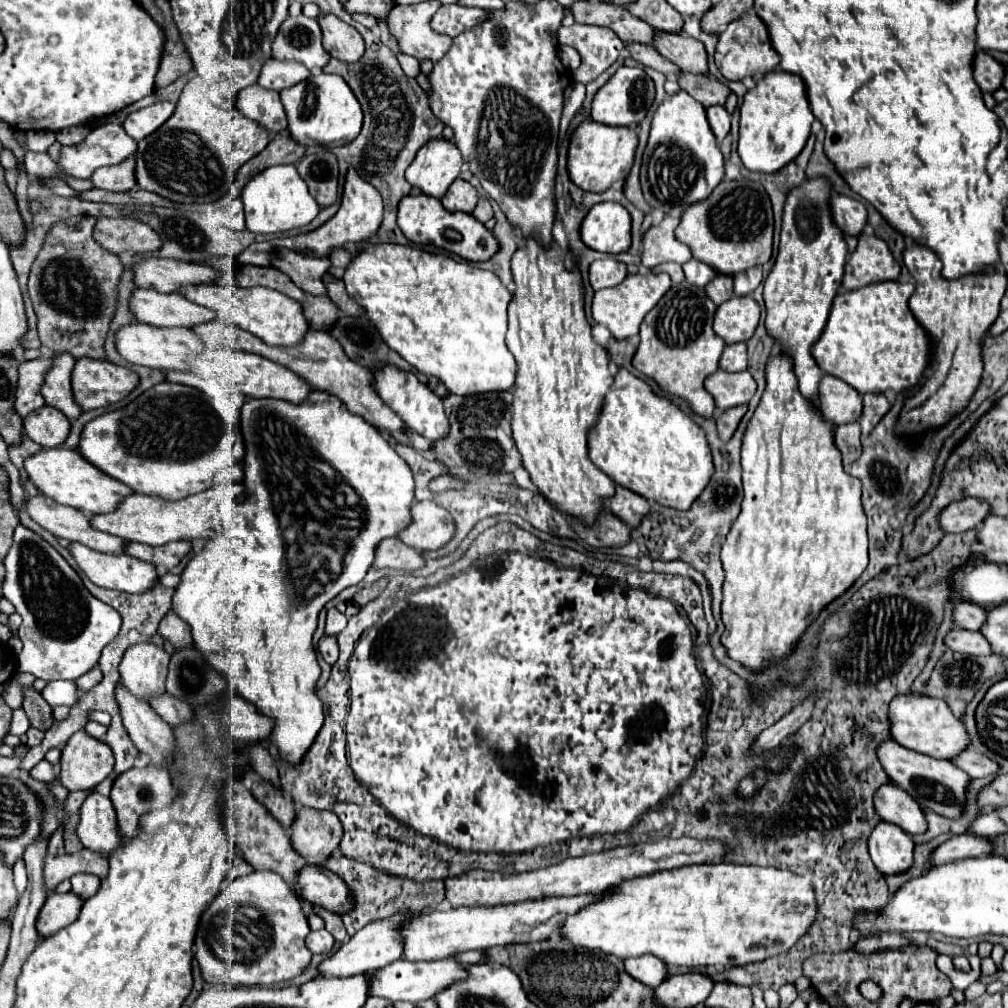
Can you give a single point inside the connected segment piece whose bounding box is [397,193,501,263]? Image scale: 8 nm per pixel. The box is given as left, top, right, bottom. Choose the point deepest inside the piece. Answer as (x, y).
(423, 219)

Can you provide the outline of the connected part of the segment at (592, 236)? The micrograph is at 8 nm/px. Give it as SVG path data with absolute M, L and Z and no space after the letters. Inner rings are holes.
M597 203L581 223L581 241L601 253L623 253L631 247L631 217L619 203Z

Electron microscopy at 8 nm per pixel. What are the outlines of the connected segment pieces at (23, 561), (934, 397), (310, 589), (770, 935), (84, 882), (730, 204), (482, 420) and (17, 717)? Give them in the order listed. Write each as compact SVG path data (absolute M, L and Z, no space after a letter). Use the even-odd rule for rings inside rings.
M17 525L3 565L7 571L3 593L23 617L19 627L19 639L23 641L23 651L17 655L19 671L33 673L43 681L75 681L91 671L101 649L121 629L119 613L95 599L69 563L43 537L23 525Z
M921 245L907 247L903 263L915 279L915 293L909 299L909 307L931 337L933 361L927 367L925 383L903 403L899 429L903 429L903 433L929 433L947 425L955 415L967 409L973 399L983 375L981 341L999 315L1007 277L995 269L985 275L967 275L957 281L945 281L941 277L941 261L937 255Z
M313 391L311 397L307 401L303 401L301 405L293 405L289 401L277 401L277 399L249 399L249 401L245 401L245 405L241 409L241 431L243 431L243 439L245 439L245 461L243 457L239 463L233 463L233 465L217 471L213 478L214 484L235 482L241 487L233 486L232 495L230 493L225 495L225 497L230 496L228 504L221 503L223 533L215 539L209 539L205 549L187 563L187 567L181 575L181 585L177 587L177 591L173 595L173 611L191 627L193 645L201 649L199 651L201 657L205 657L205 661L211 663L213 669L217 669L217 673L227 677L225 693L228 696L233 694L243 697L245 701L253 703L261 715L267 715L275 721L267 741L271 745L275 745L277 755L283 763L297 767L303 761L307 749L313 745L313 741L323 725L323 719L325 719L323 703L315 695L321 667L317 663L317 655L311 645L311 637L317 627L317 615L323 609L323 605L327 601L331 601L333 597L337 597L343 589L363 581L369 567L373 565L375 549L377 549L379 541L383 541L385 537L397 537L411 523L411 505L413 505L415 483L413 483L413 473L411 473L409 465L395 453L395 449L385 441L385 437L375 427L367 425L367 421L363 417L353 415L337 397L321 393L321 391ZM235 465L243 465L243 481L233 479Z
M735 863L691 865L635 881L625 881L613 887L613 893L609 897L581 909L575 917L569 917L563 931L559 935L553 935L553 939L567 939L573 945L601 949L603 953L621 959L651 953L667 965L717 965L729 969L737 965L757 963L767 957L785 953L785 949L791 949L791 945L805 937L811 925L817 921L817 909L819 903L809 879L791 871Z
M77 873L77 875L71 877L71 885L73 885L71 891L85 901L85 899L89 899L89 897L93 897L93 895L97 893L99 883L101 883L101 881L99 881L99 877L95 877L95 875Z
M723 179L709 197L687 207L675 235L689 245L695 259L719 273L737 275L749 267L763 265L771 257L773 243L773 211L769 195L759 181Z
M479 393L479 395L449 395L445 399L445 413L451 431L445 439L435 441L433 449L447 467L465 467L475 475L513 473L521 465L519 451L511 437L511 393Z
M17 709L17 711L13 711L13 721L11 721L11 735L23 735L23 733L27 733L27 729L29 729L29 719L27 719L27 715L23 713L23 709Z

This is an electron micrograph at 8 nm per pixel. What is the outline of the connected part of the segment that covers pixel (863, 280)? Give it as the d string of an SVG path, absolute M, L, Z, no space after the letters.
M863 231L857 237L857 249L845 265L843 287L847 291L865 287L875 281L891 281L899 277L899 263L893 259L887 243L873 233Z

